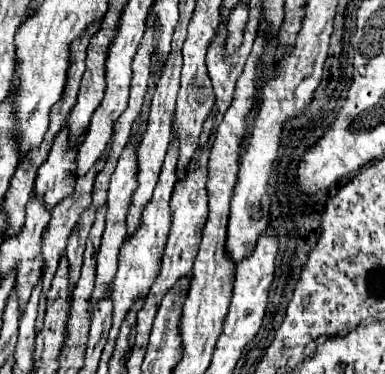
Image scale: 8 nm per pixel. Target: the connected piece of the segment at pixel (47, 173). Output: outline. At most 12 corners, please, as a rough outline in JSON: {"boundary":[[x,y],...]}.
{"boundary":[[68,123],[40,165],[36,193],[50,211],[74,191]]}

